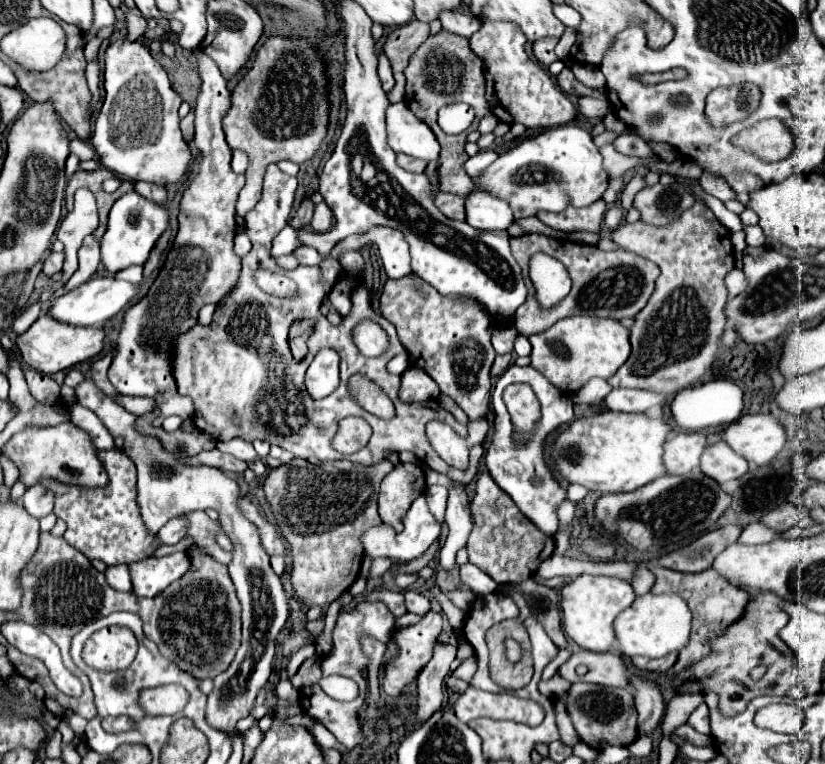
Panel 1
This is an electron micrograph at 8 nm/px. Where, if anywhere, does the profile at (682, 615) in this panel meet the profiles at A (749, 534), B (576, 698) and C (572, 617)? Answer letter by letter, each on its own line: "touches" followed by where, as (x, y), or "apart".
A: apart
B: apart
C: touches (615, 617)

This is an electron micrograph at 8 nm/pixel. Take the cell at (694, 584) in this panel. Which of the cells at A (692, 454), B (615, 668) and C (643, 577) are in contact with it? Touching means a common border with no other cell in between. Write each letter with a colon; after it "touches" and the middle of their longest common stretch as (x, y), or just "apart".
A: apart
B: apart
C: touches (654, 576)

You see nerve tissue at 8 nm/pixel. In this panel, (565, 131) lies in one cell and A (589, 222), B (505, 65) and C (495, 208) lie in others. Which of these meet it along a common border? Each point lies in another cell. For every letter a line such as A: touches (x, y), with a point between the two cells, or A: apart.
A: touches (584, 206)
B: touches (555, 126)
C: touches (498, 198)

